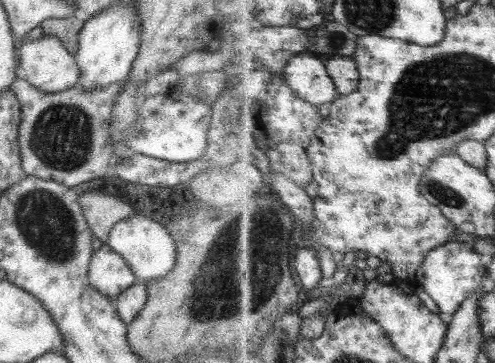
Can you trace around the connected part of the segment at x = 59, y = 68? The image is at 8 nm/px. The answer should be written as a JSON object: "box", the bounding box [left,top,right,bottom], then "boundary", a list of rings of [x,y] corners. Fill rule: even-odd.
{"box":[16,36,79,93],"boundary":[[[55,36],[20,41],[16,46],[16,53],[19,75],[40,92],[57,93],[73,87],[78,80],[79,71],[73,60],[73,54],[68,52]]]}

